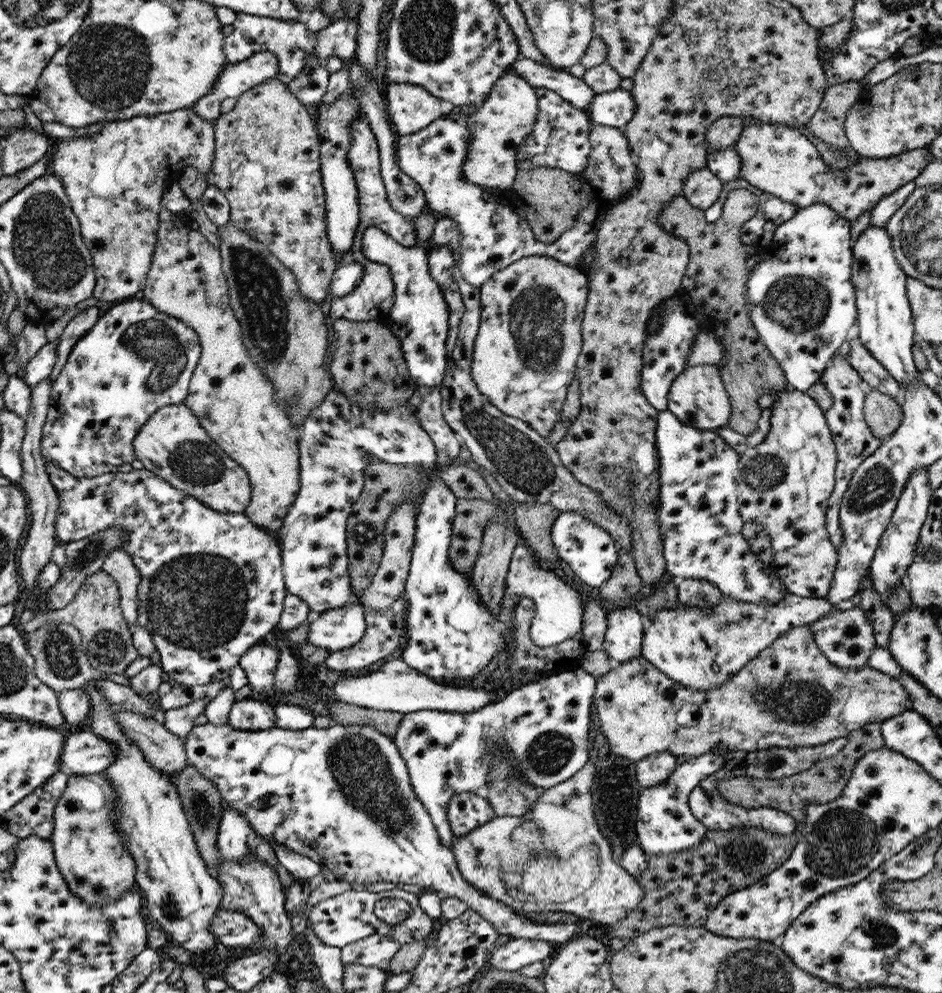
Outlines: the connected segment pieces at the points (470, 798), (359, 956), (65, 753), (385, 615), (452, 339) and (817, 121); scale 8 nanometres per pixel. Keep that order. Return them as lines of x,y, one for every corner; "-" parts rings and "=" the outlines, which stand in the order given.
475,792
455,794
449,800
446,812
449,828
456,837
464,837
497,817
489,800
=
374,934
344,946
344,948
341,949
341,961
344,966
372,966
372,968
380,968
380,970
386,972
389,977
394,975
393,972
390,971
390,967
392,960
399,952
399,947
400,945
389,936
=
79,730
65,738
63,749
59,754
59,766
72,770
74,775
98,774
107,770
117,755
117,746
94,732
=
403,594
396,600
396,603
391,608
386,608
386,611
372,611
369,606
364,606
363,611
366,616
367,630
363,638
358,643
350,647
343,648
342,650
334,653
330,652
325,658
326,666
331,670
337,670
341,674
360,674
359,670
362,668
371,667
372,664
385,660
394,654
400,648
402,636
404,636
404,626
407,626
404,616
406,616
406,597
=
446,245
431,249
431,269
433,279
439,284
449,308
449,331
446,338
446,350
451,353
458,341
459,326
465,313
465,304
453,274
454,258
452,249
=
859,81
843,82
828,86
818,110
807,122
810,135
823,140
836,150
849,152
849,140
845,136
845,118
862,89

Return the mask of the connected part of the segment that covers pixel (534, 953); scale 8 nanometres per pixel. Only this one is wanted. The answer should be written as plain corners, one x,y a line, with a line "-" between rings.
514,939
496,946
490,954
490,966
502,971
518,971
550,957
552,944
542,940

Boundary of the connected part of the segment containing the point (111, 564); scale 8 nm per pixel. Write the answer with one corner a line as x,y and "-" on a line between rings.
114,549
103,562
102,571
113,576
123,593
123,616
127,618
128,625
137,625
137,608
139,598
137,595
141,574
134,566
130,555
122,549

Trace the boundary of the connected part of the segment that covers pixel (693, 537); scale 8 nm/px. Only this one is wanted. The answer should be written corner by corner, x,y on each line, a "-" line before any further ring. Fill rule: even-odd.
659,412
655,430
660,466
659,507
657,519
663,540
666,570
679,584
682,580
705,580
725,596
742,602
776,604
789,592
772,564
762,562
744,538
739,502
736,502
736,476
740,453
717,432
682,424
672,412

